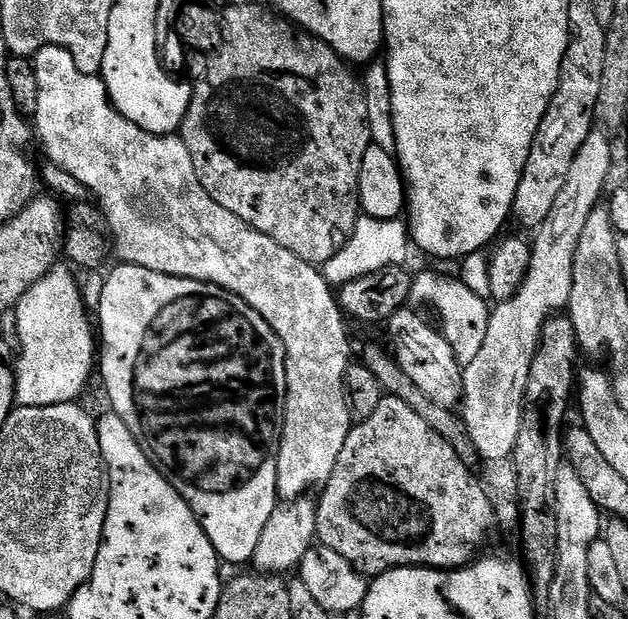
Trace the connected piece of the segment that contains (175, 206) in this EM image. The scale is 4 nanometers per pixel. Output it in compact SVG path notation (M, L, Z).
M49 46L41 48L33 56L32 65L39 87L39 106L36 107L36 112L32 117L37 139L38 136L42 139L42 144L46 147L47 154L50 155L47 156L49 163L58 164L92 192L97 207L101 208L110 227L112 248L116 256L119 256L117 259L123 264L144 266L148 270L156 270L169 276L183 276L189 280L199 280L220 286L224 290L244 298L244 302L248 302L248 306L252 306L252 310L256 310L256 314L260 314L260 318L264 318L264 322L268 322L268 326L272 326L272 330L276 330L276 334L286 351L286 409L284 410L280 454L276 466L278 494L283 501L287 502L305 497L312 493L310 491L313 488L315 490L321 489L329 482L332 470L336 470L336 458L340 458L340 450L344 450L344 442L348 442L348 434L352 427L350 404L346 400L346 371L349 370L352 363L350 336L346 333L348 320L338 304L335 289L315 265L304 262L304 258L292 254L292 250L284 250L284 246L272 242L272 238L260 234L254 228L249 228L240 218L236 218L236 214L232 214L232 210L224 210L224 206L220 206L220 202L216 202L216 198L212 198L212 194L208 194L208 190L204 190L204 186L200 186L200 178L196 178L196 166L192 166L192 154L188 154L188 146L184 146L181 135L154 136L140 126L128 122L128 118L124 118L111 104L110 95L101 75L89 76L84 74L80 70L80 66L76 66L76 62L68 50Z

